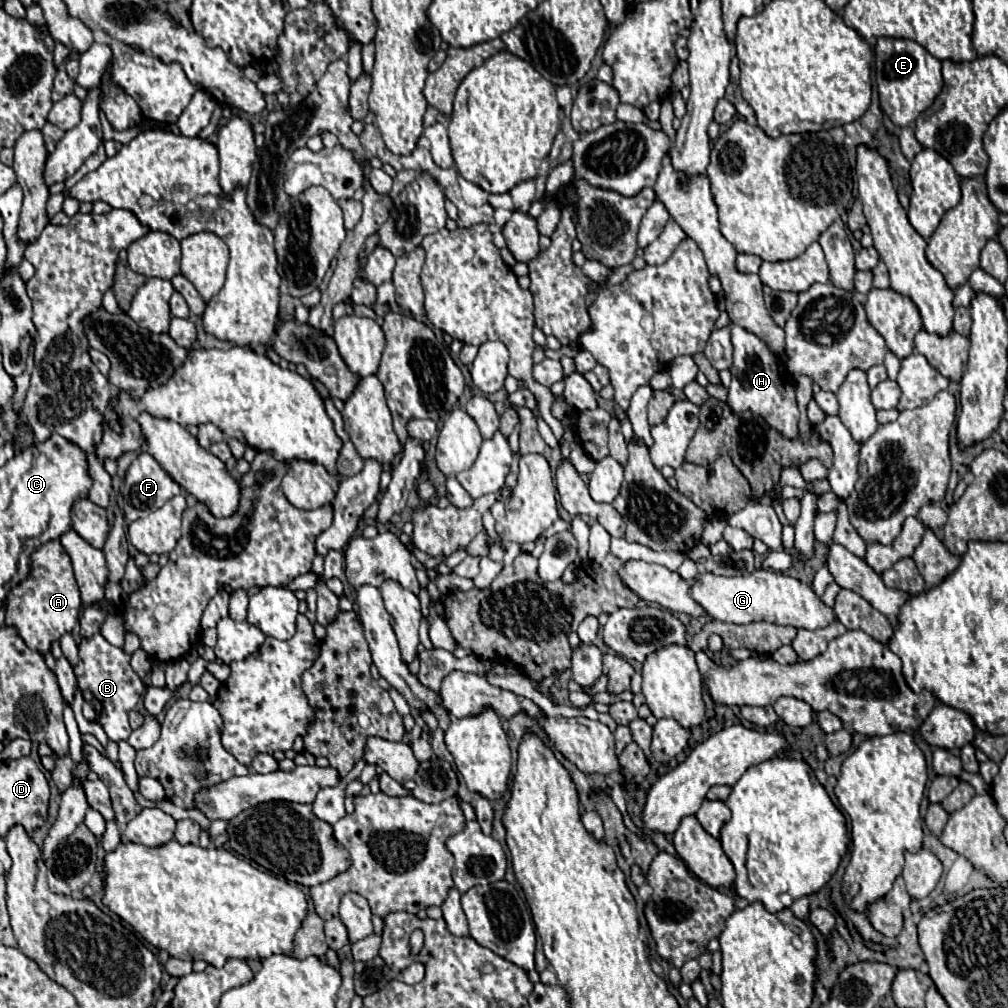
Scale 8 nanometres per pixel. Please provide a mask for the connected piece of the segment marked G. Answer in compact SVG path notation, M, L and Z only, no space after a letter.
M703 570L695 576L695 586L691 586L689 594L713 620L719 622L751 624L763 620L781 626L817 630L837 620L833 608L825 606L809 584L771 570L755 570L749 576L739 578L725 578Z

